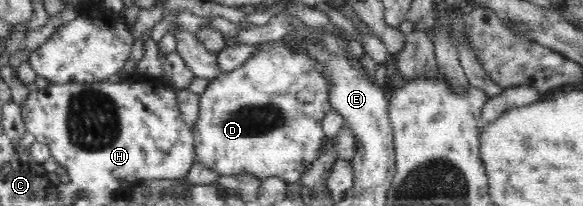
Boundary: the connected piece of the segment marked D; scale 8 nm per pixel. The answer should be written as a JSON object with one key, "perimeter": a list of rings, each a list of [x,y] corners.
{"perimeter":[[[269,41],[257,45],[257,52],[246,60],[239,68],[231,72],[221,73],[217,78],[211,79],[208,82],[208,87],[203,94],[199,95],[199,114],[198,119],[194,122],[192,127],[194,140],[194,160],[201,162],[203,166],[211,168],[213,172],[219,175],[237,175],[247,173],[260,179],[269,177],[279,177],[287,184],[296,183],[301,178],[302,172],[309,166],[310,162],[315,161],[315,157],[319,149],[327,142],[328,138],[323,133],[321,121],[329,110],[331,110],[331,103],[329,103],[328,78],[324,77],[324,66],[320,62],[315,62],[312,58],[307,58],[300,50],[291,48],[284,44],[284,42]]]}

